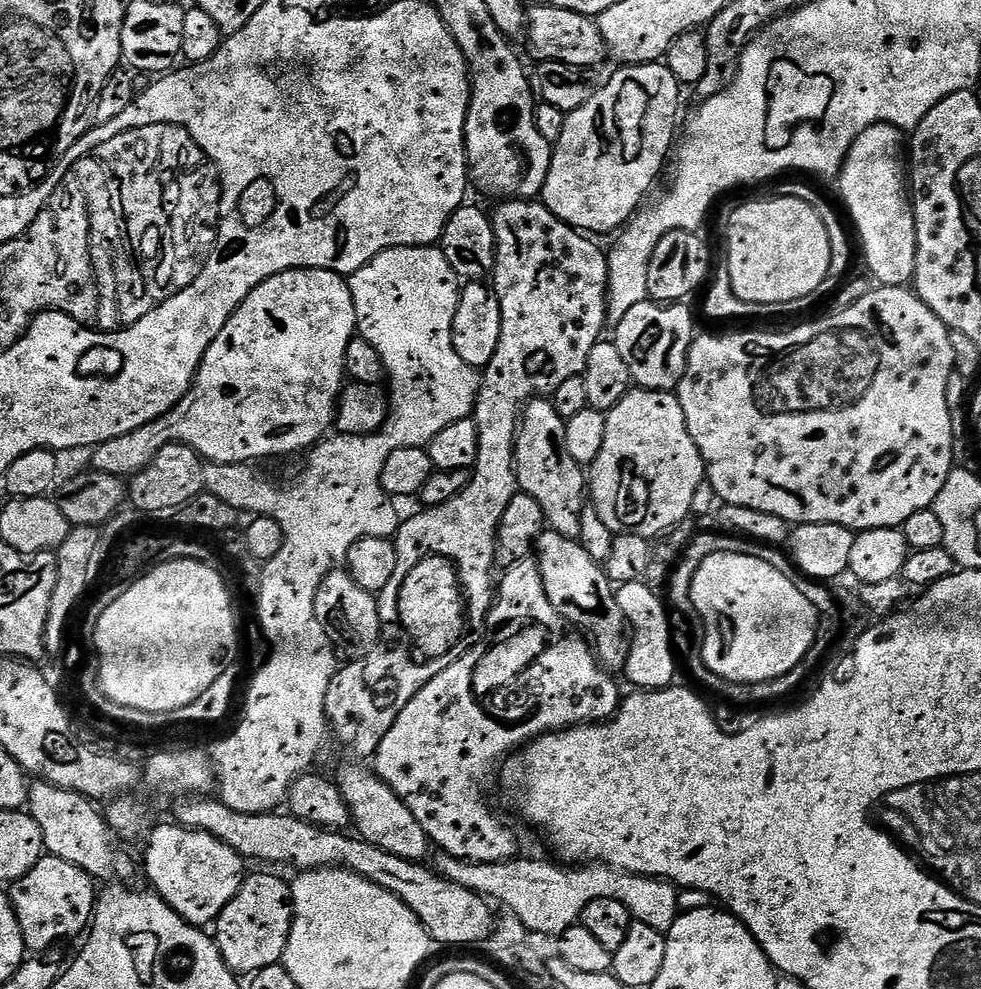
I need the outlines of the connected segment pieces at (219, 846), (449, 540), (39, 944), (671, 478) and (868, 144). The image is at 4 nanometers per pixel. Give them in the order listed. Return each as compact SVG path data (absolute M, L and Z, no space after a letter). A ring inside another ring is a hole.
M169 822L169 824L160 824L148 836L148 845L144 848L144 868L142 864L142 872L148 875L148 880L151 887L154 889L157 896L160 896L168 905L173 908L176 913L182 917L188 924L195 924L197 926L212 926L215 925L216 919L222 914L222 910L226 910L226 906L231 900L236 897L238 890L242 887L246 879L246 861L243 856L239 856L234 850L230 850L230 846L226 846L226 842L222 842L218 838L214 838L205 832L196 832L192 828L183 828L181 824Z
M504 200L496 208L496 212L491 213L492 229L494 230L494 238L496 239L496 264L492 267L490 277L491 287L494 289L500 309L502 310L502 338L498 338L498 350L494 350L494 358L490 358L490 362L482 369L480 378L480 389L478 390L478 398L476 399L476 411L474 419L478 426L478 458L476 465L470 469L468 484L462 489L457 496L450 498L450 502L446 502L437 508L424 508L420 510L417 516L412 516L401 523L400 529L396 531L394 543L396 545L396 553L398 554L398 566L394 566L394 578L390 587L383 588L378 593L378 604L383 612L383 620L380 625L379 636L402 636L402 626L400 624L392 624L396 616L396 606L394 606L394 597L392 592L398 592L398 588L402 586L402 580L406 570L410 570L411 565L416 564L416 560L422 556L430 556L430 552L436 552L443 556L452 556L459 565L461 576L464 578L463 585L466 586L466 603L469 609L475 612L480 618L487 617L488 611L492 609L494 603L494 576L492 580L492 571L498 568L498 529L500 527L500 519L506 510L506 506L510 502L510 498L514 498L518 491L516 483L516 466L514 464L514 450L516 449L516 429L520 426L520 413L524 410L524 405L533 398L548 398L553 392L558 390L558 386L562 386L562 382L566 382L566 378L571 376L583 376L586 370L586 358L590 358L590 350L594 350L594 346L599 344L605 335L604 328L608 324L608 257L605 249L599 248L595 244L595 239L589 238L585 233L571 228L566 222L562 222L552 213L542 202L531 200Z
M51 854L43 856L30 874L10 885L14 910L22 925L22 938L26 938L29 953L44 954L40 952L54 947L59 940L68 940L80 931L83 933L91 925L98 899L98 888L95 886L93 877L74 866L74 862L66 862L66 858Z
M633 387L606 413L606 438L602 454L590 465L590 504L598 510L602 522L614 534L640 536L651 541L680 524L692 512L692 503L700 492L700 483L706 480L704 459L690 438L686 414L682 414L679 395L675 391L656 392L653 388Z
M872 124L850 146L844 167L840 169L838 183L840 196L856 223L856 232L864 243L867 271L877 285L899 288L907 285L916 274L916 219L910 203L910 180L906 175L906 140L901 129L892 124Z

